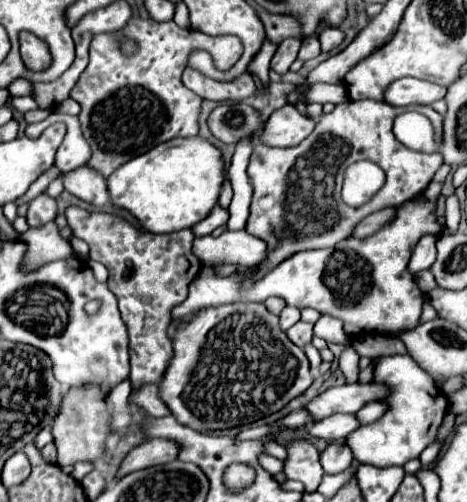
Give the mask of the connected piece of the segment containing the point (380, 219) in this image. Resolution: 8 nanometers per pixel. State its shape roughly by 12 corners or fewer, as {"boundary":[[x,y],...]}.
{"boundary":[[396,207],[380,209],[356,225],[354,237],[370,237],[396,217]]}

